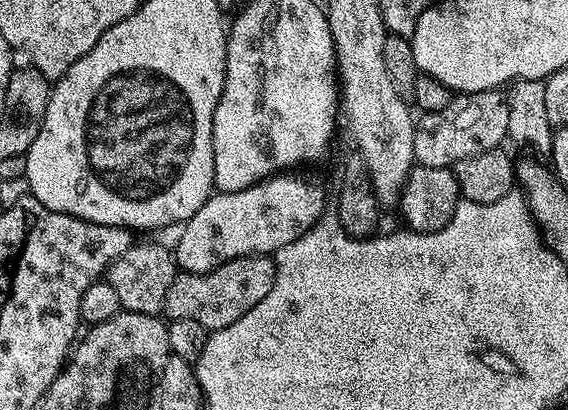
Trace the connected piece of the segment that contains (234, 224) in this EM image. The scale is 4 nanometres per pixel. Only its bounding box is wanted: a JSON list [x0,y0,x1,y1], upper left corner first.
[172,174,328,274]

